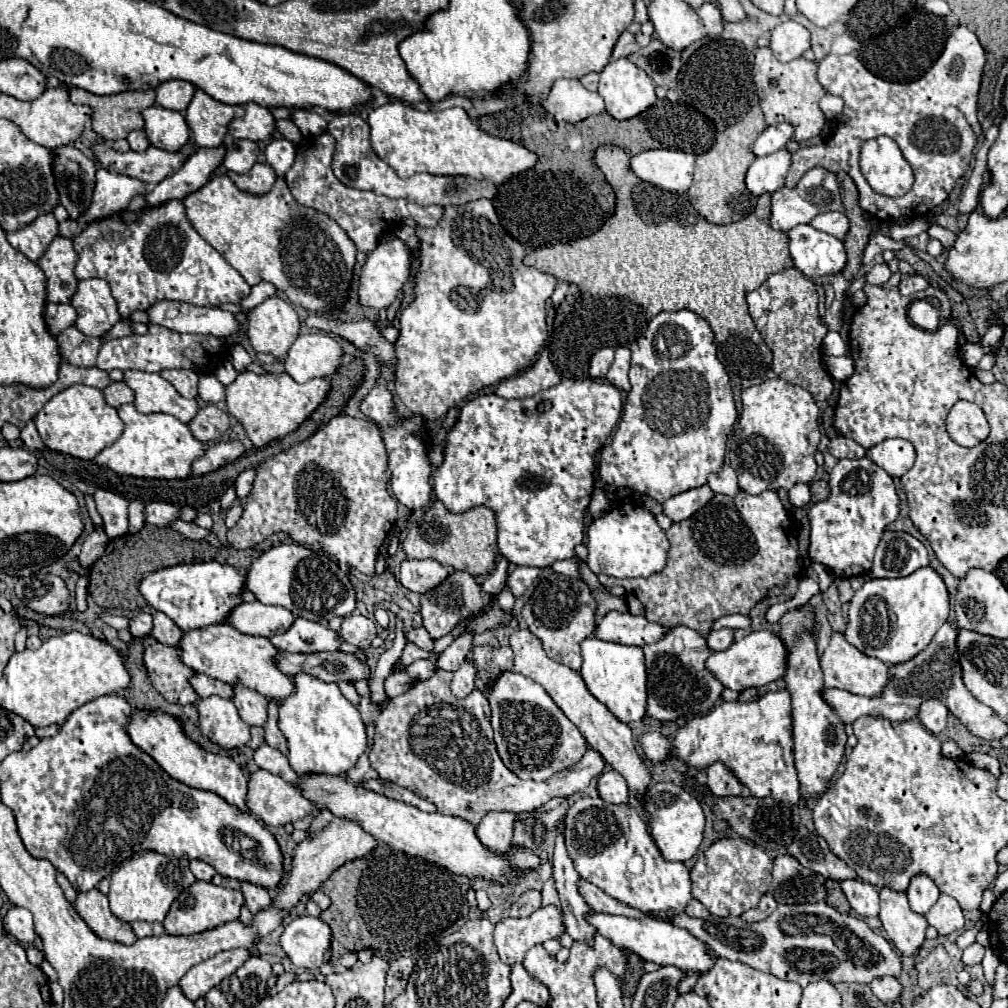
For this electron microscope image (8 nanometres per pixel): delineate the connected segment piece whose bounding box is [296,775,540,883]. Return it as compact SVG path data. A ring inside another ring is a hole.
M298 775L296 789L314 803L316 809L328 809L332 815L340 819L356 821L366 833L370 833L378 843L394 847L394 851L402 851L406 855L422 857L430 863L450 869L456 875L464 877L484 877L496 883L504 883L508 877L518 875L514 867L534 869L538 867L540 859L534 853L522 849L510 849L506 855L494 855L482 847L478 841L474 827L460 819L442 813L422 813L414 805L406 805L396 799L386 799L374 791L366 791L362 783L348 781L342 775Z

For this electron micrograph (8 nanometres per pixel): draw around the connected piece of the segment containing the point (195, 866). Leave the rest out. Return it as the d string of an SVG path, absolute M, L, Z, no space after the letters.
M198 859L190 861L190 871L192 871L194 877L200 879L200 881L212 881L212 877L214 877L214 873L216 873L208 863L198 861Z

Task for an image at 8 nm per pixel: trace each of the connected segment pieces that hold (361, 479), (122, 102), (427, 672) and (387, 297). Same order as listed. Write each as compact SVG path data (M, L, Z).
M338 415L320 427L310 439L292 445L290 449L270 457L256 467L256 479L250 495L246 497L240 521L228 529L228 543L236 551L252 549L274 533L286 533L294 543L308 545L312 551L326 551L336 557L342 567L358 569L372 575L380 547L396 521L396 501L388 493L388 459L376 423Z
M72 87L70 89L70 101L76 103L76 105L88 105L92 107L92 129L106 141L116 141L116 139L126 139L130 131L134 129L142 129L144 127L144 121L140 117L142 109L144 107L150 107L154 105L154 89L150 91L124 91L124 93L116 93L116 95L94 95L94 93L88 93L84 89L78 89L78 87Z
M426 659L414 661L414 663L406 669L406 673L410 675L410 679L412 679L412 681L422 681L422 679L428 679L428 677L432 677L432 675L434 675L434 671L436 671L434 661L426 661Z
M392 239L386 245L378 245L366 259L358 279L358 301L370 309L386 309L402 289L404 281L410 275L410 251L400 239Z

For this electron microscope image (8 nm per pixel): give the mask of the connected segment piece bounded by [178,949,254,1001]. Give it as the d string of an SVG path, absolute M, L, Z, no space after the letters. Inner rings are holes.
M230 949L230 951L220 951L218 955L194 965L182 979L180 987L182 993L196 1001L198 997L204 997L212 987L220 985L222 979L230 977L242 963L246 963L254 953L250 949Z

